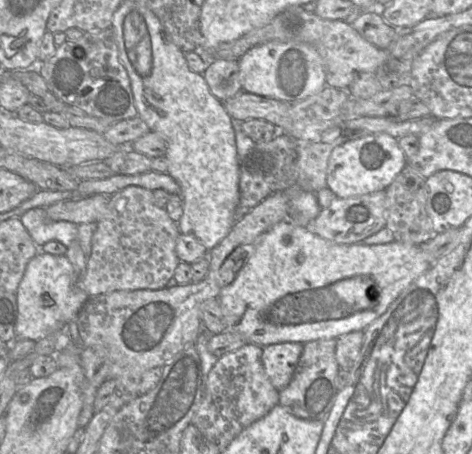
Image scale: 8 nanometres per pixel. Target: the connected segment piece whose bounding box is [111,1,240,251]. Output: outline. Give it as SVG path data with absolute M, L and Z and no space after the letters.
M123 1L113 14L111 29L115 36L115 42L119 50L119 59L125 67L131 82L131 89L134 102L140 117L149 127L150 131L160 134L167 144L165 157L168 161L167 173L180 186L180 196L183 200L183 214L177 222L181 234L192 236L198 240L208 251L214 248L223 240L237 220L237 207L239 204L239 157L235 143L235 133L231 123L231 117L223 108L223 102L212 95L203 77L203 74L195 73L188 67L185 53L179 49L165 34L162 24L158 17L148 8L140 5L136 1Z

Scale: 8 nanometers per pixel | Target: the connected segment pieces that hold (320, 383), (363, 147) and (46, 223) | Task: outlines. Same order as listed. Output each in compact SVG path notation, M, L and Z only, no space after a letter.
M319 339L303 344L303 351L290 383L279 391L279 404L293 416L308 421L324 421L338 390L336 376L339 366L335 357L336 339Z
M385 133L372 134L333 149L328 159L326 184L338 198L366 195L385 190L406 164L407 158L398 139Z
M46 208L30 209L19 219L38 247L49 241L58 241L68 248L71 242L77 239L78 225L49 220Z

